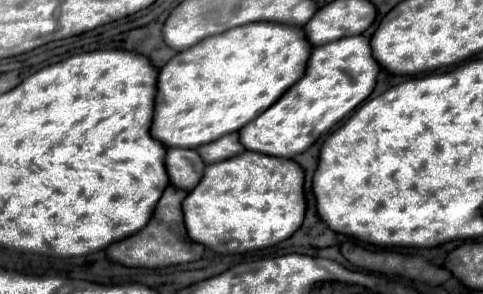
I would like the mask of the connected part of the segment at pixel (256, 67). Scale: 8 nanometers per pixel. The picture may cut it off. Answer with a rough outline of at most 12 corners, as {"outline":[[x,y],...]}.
{"outline":[[251,22],[173,56],[151,134],[197,148],[303,78],[299,26]]}

